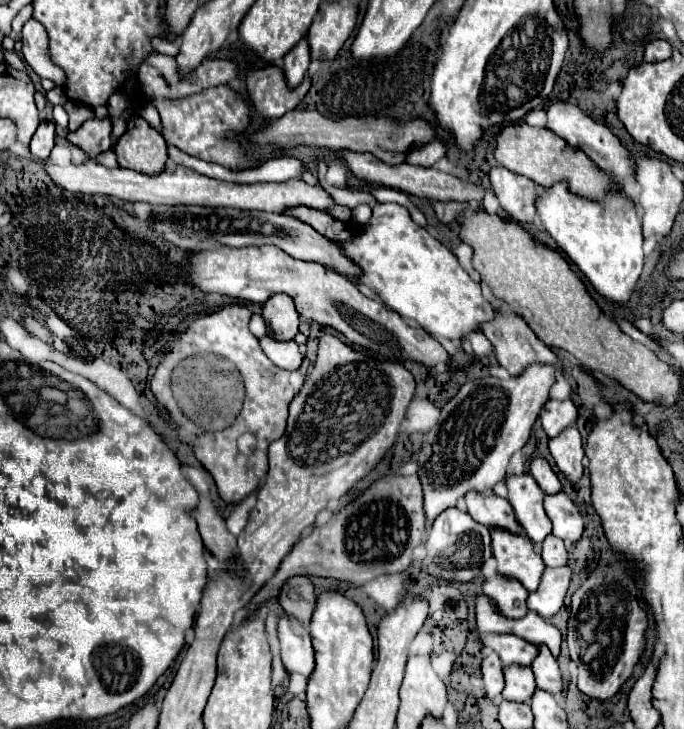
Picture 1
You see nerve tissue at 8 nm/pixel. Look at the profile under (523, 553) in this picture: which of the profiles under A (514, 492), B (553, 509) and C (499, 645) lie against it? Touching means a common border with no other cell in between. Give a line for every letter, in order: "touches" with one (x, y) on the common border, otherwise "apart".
A: touches (531, 539)
B: apart
C: apart

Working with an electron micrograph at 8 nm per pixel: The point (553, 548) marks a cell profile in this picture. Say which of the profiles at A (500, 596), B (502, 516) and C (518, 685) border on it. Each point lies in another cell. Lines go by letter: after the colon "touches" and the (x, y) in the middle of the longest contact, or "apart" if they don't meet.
A: apart
B: apart
C: apart

